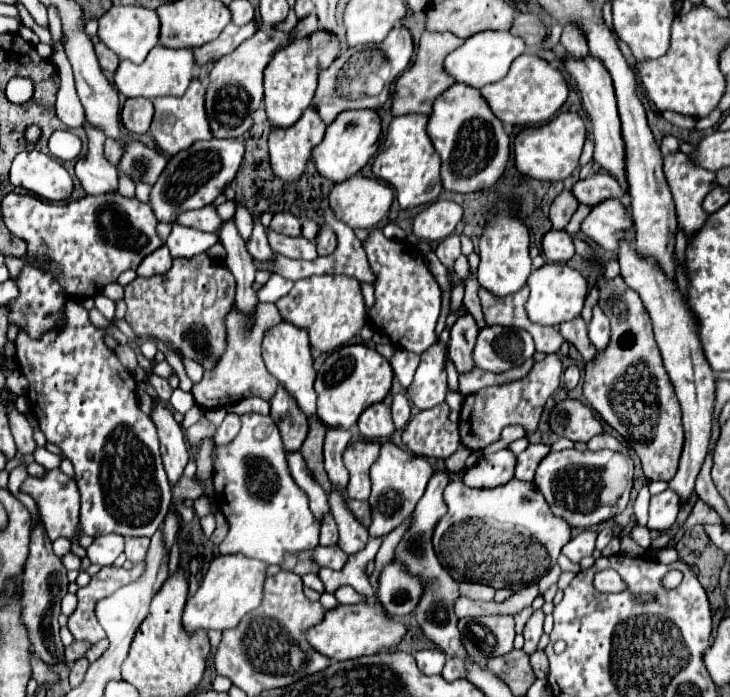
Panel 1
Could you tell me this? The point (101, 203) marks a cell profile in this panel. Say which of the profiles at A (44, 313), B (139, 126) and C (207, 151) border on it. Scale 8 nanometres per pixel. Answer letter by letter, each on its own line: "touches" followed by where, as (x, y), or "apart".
A: touches (60, 284)
B: apart
C: touches (153, 212)

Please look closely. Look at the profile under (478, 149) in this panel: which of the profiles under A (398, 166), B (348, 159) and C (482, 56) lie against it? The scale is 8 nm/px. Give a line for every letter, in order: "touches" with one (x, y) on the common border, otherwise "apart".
A: touches (436, 153)
B: apart
C: touches (467, 84)

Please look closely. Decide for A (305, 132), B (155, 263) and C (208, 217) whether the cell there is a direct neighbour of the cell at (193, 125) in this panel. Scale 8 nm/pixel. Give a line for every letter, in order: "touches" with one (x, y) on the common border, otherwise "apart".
A: apart
B: apart
C: apart

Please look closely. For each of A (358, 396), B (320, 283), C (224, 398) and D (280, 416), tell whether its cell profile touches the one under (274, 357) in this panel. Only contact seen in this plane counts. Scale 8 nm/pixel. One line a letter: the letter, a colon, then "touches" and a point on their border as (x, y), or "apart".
A: touches (315, 391)
B: touches (302, 329)
C: touches (264, 336)
D: touches (294, 400)

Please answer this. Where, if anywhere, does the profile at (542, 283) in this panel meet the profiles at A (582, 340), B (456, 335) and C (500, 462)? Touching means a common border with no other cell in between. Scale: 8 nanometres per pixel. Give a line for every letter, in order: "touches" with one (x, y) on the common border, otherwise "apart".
A: touches (569, 320)
B: apart
C: apart

